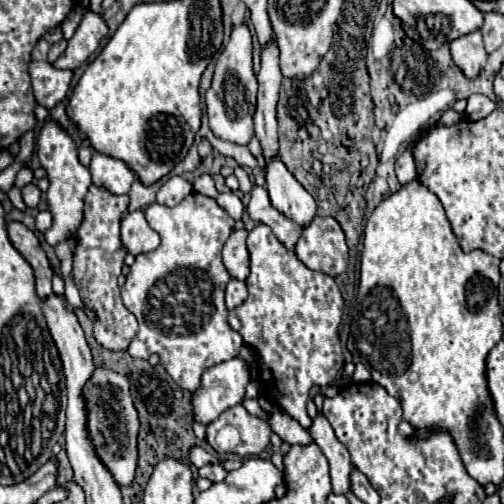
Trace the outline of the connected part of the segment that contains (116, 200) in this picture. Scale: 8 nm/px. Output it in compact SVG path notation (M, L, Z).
M92 185L84 197L84 219L76 231L78 241L74 251L72 277L84 307L94 313L92 331L96 341L110 351L126 351L138 329L136 317L122 305L120 287L116 283L126 257L126 249L120 241L120 219L126 213L128 203L128 195L114 195L104 187Z

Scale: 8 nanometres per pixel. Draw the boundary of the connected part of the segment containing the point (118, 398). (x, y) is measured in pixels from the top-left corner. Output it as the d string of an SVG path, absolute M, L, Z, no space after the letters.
M96 367L92 379L84 387L86 407L88 407L88 433L94 443L96 455L110 469L118 485L130 485L136 471L136 437L138 437L138 413L132 405L130 383L126 375Z

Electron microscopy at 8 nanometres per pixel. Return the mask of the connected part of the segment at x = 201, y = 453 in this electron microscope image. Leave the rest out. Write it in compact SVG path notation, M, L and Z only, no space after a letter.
M194 447L192 451L190 451L190 461L200 469L200 467L204 467L204 465L214 465L214 463L220 463L220 459L218 457L214 457L214 455L210 455L210 453L206 453L204 449L200 449L200 447Z

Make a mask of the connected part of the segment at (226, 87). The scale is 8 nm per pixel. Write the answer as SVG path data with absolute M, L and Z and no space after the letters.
M240 25L234 27L226 49L216 63L212 87L206 91L206 111L212 133L224 141L248 145L254 133L252 115L256 111L256 93L258 83L252 71L252 35L246 25Z

